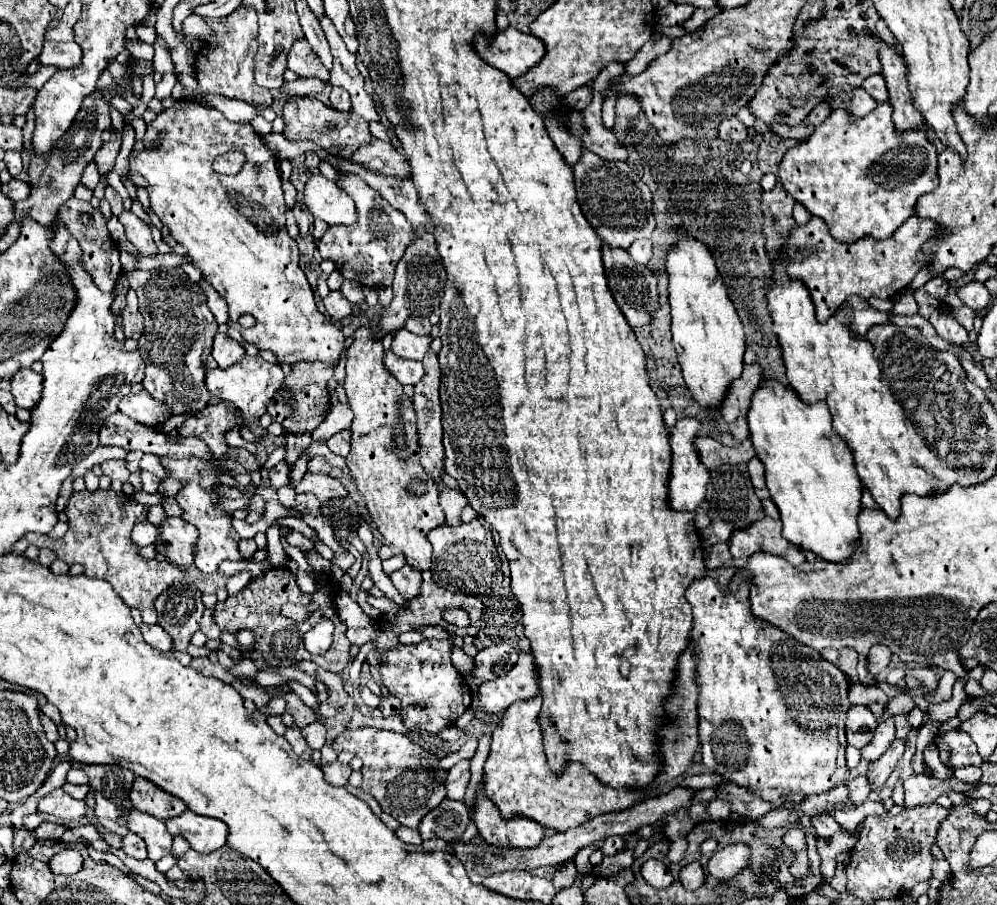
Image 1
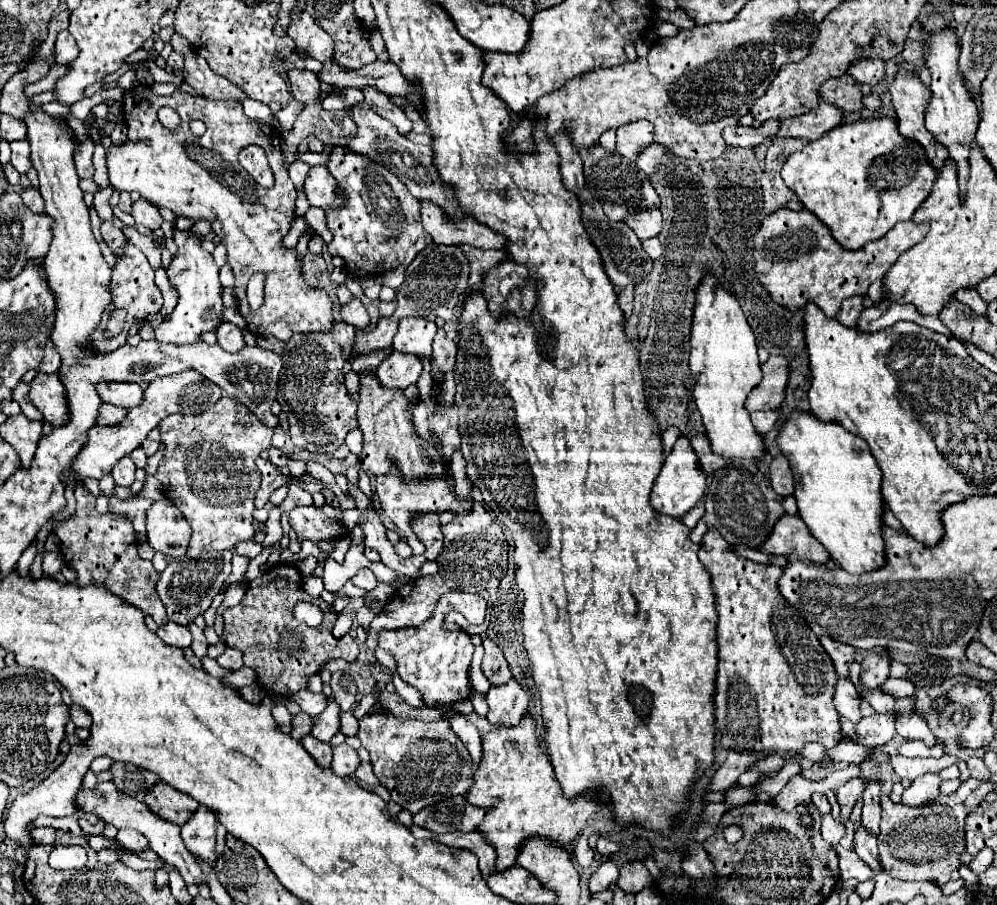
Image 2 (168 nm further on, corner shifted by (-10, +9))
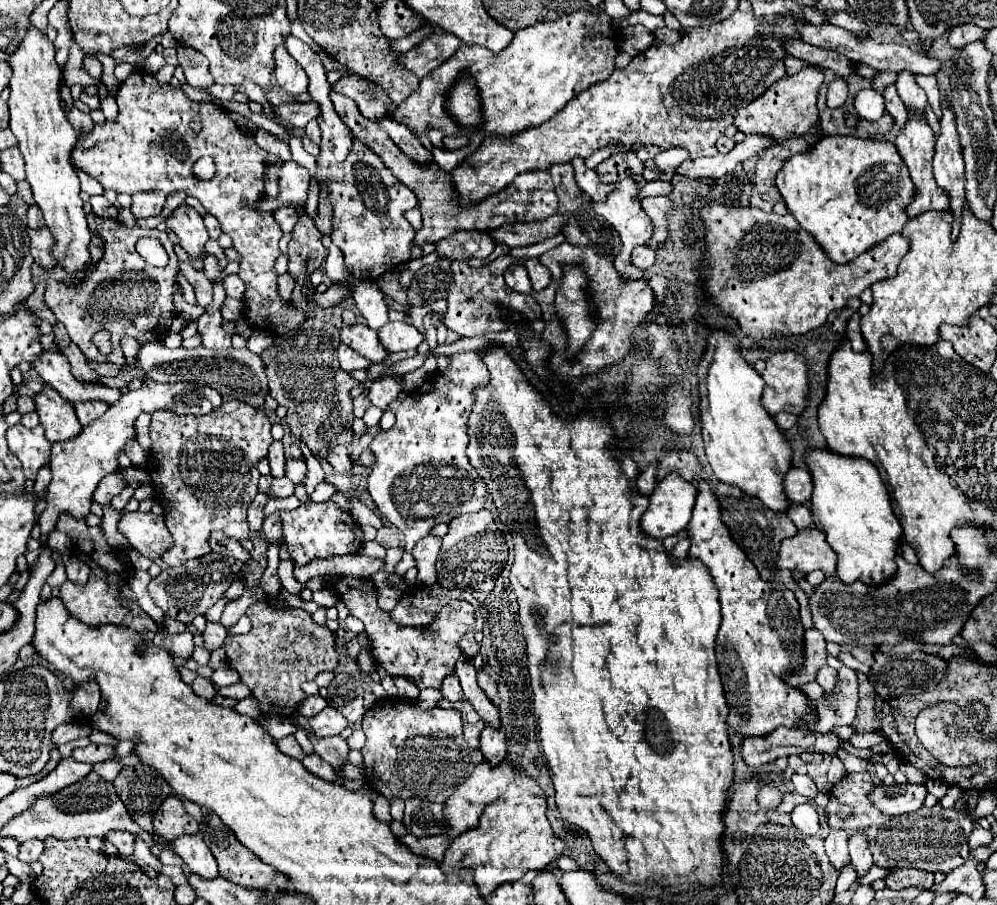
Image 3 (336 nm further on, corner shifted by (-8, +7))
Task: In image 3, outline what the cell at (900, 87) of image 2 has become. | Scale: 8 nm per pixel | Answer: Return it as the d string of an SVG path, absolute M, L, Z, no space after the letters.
M910 114L910 120L906 122L906 128L900 130L898 138L896 138L896 148L902 156L902 160L906 160L906 166L910 170L910 178L914 182L914 198L912 202L908 204L906 208L906 214L908 218L914 218L922 212L928 212L928 210L938 210L938 212L944 212L948 210L948 200L946 200L946 194L944 192L938 192L938 184L934 180L934 174L932 174L932 156L934 156L934 132L932 128L928 126L926 118L918 118L914 114Z

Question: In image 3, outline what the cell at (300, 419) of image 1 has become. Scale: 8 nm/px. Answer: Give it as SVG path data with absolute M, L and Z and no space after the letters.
M308 318L298 328L292 328L280 336L274 338L274 342L260 354L262 362L266 364L266 374L268 374L268 388L272 398L278 400L278 404L288 408L286 422L292 430L292 434L298 440L304 440L312 452L326 450L330 446L344 444L348 446L354 440L352 432L352 388L360 386L358 380L354 380L348 372L344 372L338 364L338 346L340 346L340 332L318 318Z

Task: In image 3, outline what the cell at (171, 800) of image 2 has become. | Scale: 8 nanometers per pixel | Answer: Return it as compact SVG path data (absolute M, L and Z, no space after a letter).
M168 796L162 804L162 808L154 816L154 832L166 842L176 840L184 834L196 834L200 832L198 822L184 810L184 804L178 796Z

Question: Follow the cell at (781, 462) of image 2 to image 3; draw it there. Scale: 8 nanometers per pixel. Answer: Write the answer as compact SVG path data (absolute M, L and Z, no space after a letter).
M792 468L786 476L784 488L786 488L792 504L810 502L810 496L812 496L812 476L810 476L810 472L804 470L804 468Z

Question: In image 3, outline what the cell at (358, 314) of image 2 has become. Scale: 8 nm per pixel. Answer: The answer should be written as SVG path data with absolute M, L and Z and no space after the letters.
M356 324L356 326L344 326L340 332L340 338L346 346L356 350L360 356L370 360L372 364L380 364L388 358L388 352L380 346L378 336L368 326Z

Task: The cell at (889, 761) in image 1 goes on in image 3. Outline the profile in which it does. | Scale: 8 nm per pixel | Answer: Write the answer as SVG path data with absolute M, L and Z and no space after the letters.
M856 834L848 840L848 846L850 846L850 862L852 862L852 868L856 870L858 878L868 874L868 870L872 868L872 856L870 856L866 838L862 838L862 834Z

